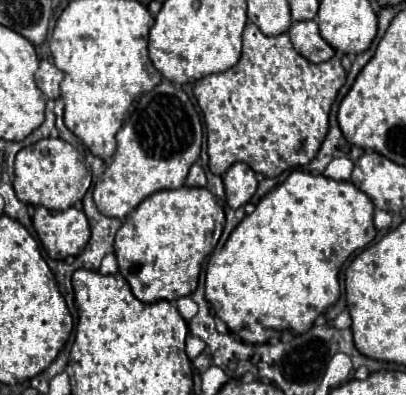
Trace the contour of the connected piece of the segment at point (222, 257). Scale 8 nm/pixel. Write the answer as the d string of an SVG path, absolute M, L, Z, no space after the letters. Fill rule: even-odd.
M294 170L282 184L278 184L272 192L268 192L256 206L256 210L246 216L236 228L234 232L230 234L228 242L224 244L222 250L214 252L210 256L210 262L208 262L208 270L206 270L206 298L208 302L212 304L214 308L214 314L228 326L228 330L232 334L236 334L240 340L250 340L250 334L254 330L260 330L258 326L262 328L272 328L272 330L294 330L298 334L304 334L312 328L314 320L318 314L326 312L332 304L336 304L336 300L340 298L340 282L338 282L338 274L340 274L340 268L342 264L350 258L350 254L358 248L364 248L368 246L374 236L376 236L376 228L372 224L372 218L374 218L374 204L372 200L368 200L368 196L364 196L364 192L360 192L352 182L336 182L336 180L330 180L322 174L310 174L310 172L300 172L300 170Z

